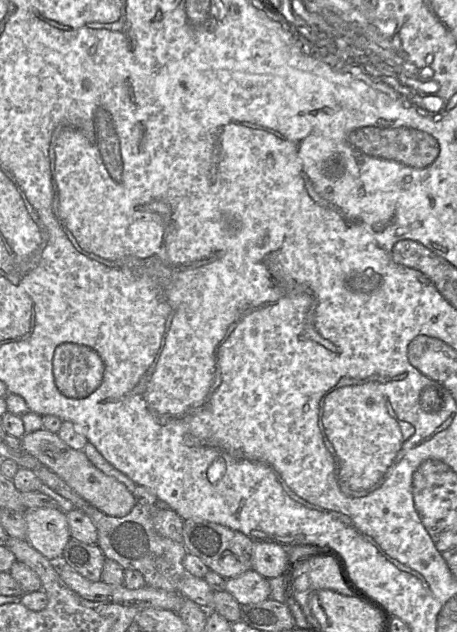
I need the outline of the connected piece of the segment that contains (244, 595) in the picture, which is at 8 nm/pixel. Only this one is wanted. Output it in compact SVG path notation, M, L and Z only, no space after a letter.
M253 569L227 579L225 591L241 605L260 603L271 596L269 580Z

